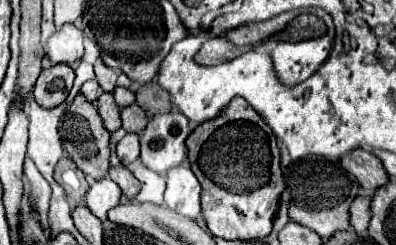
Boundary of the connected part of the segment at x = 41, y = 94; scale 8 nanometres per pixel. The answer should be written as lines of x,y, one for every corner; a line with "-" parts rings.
56,64
48,70
42,70
34,86
34,100
42,108
56,108
66,100
72,84
74,84
74,70
66,64

